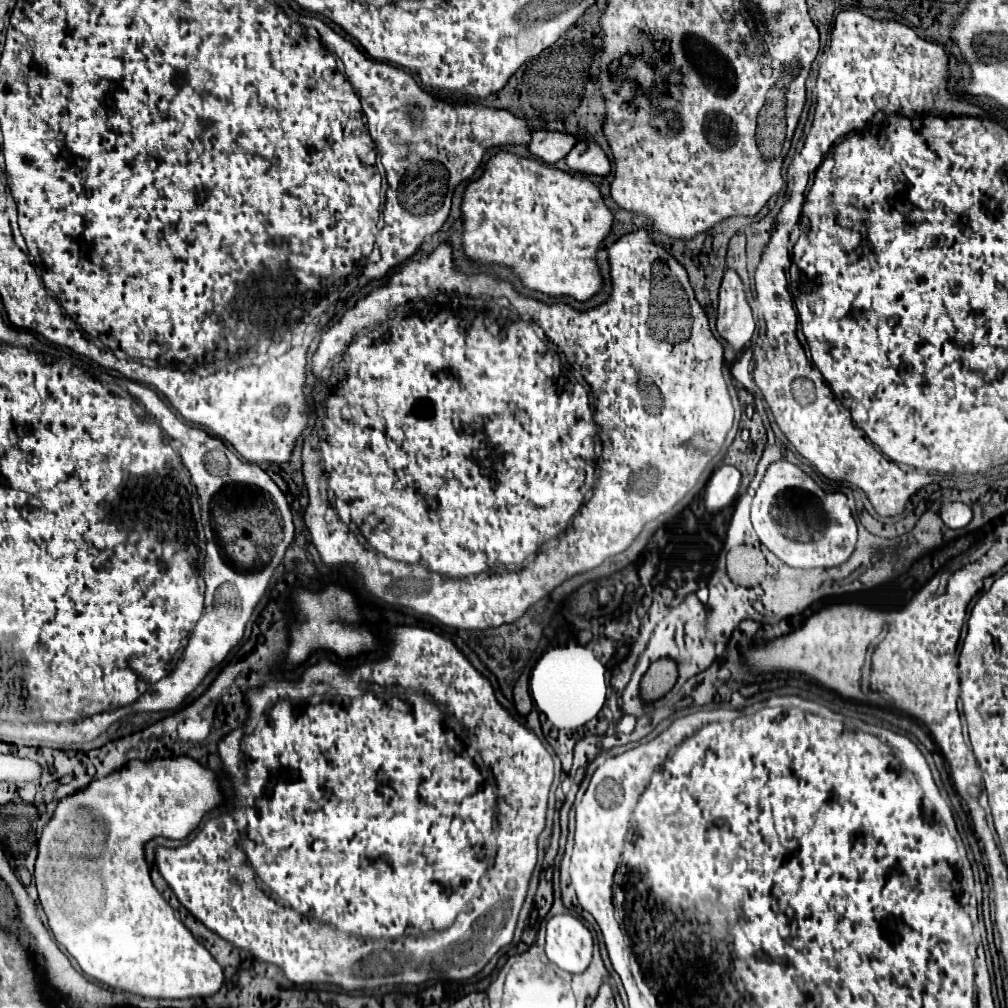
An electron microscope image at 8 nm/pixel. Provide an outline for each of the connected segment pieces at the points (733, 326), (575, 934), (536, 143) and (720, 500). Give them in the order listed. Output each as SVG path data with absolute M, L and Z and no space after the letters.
M726 270L720 286L716 330L736 352L740 352L750 342L754 328L756 324L746 302L742 280L734 270Z
M572 914L554 916L546 926L546 956L570 974L582 974L592 960L592 934Z
M532 132L528 150L546 164L556 164L572 150L574 144L576 140L572 140L572 136L564 136L562 132Z
M720 466L706 486L706 510L718 512L738 498L740 472L734 466Z

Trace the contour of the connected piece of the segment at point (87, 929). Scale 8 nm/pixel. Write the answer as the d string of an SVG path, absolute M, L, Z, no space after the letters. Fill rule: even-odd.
M192 758L130 762L126 768L92 782L82 792L60 800L42 832L36 860L36 888L56 940L76 958L86 976L142 998L200 998L214 996L224 986L224 972L212 954L182 924L174 908L150 880L144 844L154 836L186 838L200 818L222 802L214 774Z

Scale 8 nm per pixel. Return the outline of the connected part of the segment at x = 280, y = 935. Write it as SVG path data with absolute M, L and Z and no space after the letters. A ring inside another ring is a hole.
M394 628L394 630L390 630L388 632L388 656L386 658L382 658L384 660L384 664L388 662L390 666L384 666L384 670L382 670L382 666L380 666L380 674L376 672L376 670L372 670L372 664L366 664L366 666L360 666L360 692L362 692L362 688L364 686L368 686L370 682L370 678L374 678L374 682L378 684L378 680L380 680L380 688L390 688L390 684L394 686L394 684L400 684L402 686L402 690L400 692L392 692L392 694L384 694L384 692L378 692L378 696L372 692L372 690L368 690L368 688L364 688L364 692L360 694L360 696L356 696L356 698L348 698L348 696L340 696L340 694L334 694L332 696L332 692L330 690L320 690L318 686L326 680L326 662L328 660L320 660L318 662L318 666L312 666L310 670L306 670L304 672L304 676L302 676L302 680L300 682L296 682L296 684L292 684L292 682L286 682L284 678L280 678L280 680L272 680L272 682L268 682L268 684L262 684L260 688L254 688L254 690L248 690L244 696L246 696L246 700L250 702L250 712L248 712L248 722L246 722L246 726L242 726L242 728L237 728L231 731L229 734L224 736L218 743L218 754L221 760L221 765L223 770L226 772L226 775L232 784L236 785L245 785L245 776L246 776L246 786L248 786L248 796L246 796L246 802L248 802L248 806L250 808L254 808L256 812L256 816L252 818L252 820L248 820L248 826L246 826L246 832L244 832L244 822L238 822L238 820L234 820L230 814L224 814L220 820L222 820L222 824L206 824L200 832L198 832L198 836L190 842L190 844L182 844L182 846L178 846L178 848L166 848L166 846L156 846L156 850L154 850L154 856L156 856L156 866L158 866L158 870L160 870L160 874L164 876L164 880L168 882L168 886L172 888L172 892L176 894L176 898L180 900L180 904L194 916L194 918L198 918L206 928L210 928L212 932L216 932L218 936L222 936L226 942L230 942L232 946L236 946L236 948L240 948L240 950L246 950L246 952L250 952L254 958L258 958L258 960L262 960L262 962L266 962L266 964L274 964L274 966L278 966L282 972L284 972L284 976L290 980L290 982L294 982L294 984L336 984L336 986L340 986L340 988L344 988L344 990L348 990L348 992L354 992L354 990L378 990L380 986L386 986L386 984L390 984L390 986L400 986L400 984L422 984L422 982L426 982L426 980L430 980L430 978L448 978L450 981L464 981L469 978L472 978L474 974L478 974L488 962L490 962L490 958L500 950L500 948L504 948L504 946L508 946L512 940L514 940L514 930L516 930L516 920L518 920L518 914L520 914L520 910L522 910L522 904L524 904L524 900L526 900L526 890L528 890L528 884L530 884L530 878L532 878L532 870L534 870L534 866L536 866L536 860L538 860L538 844L536 844L536 838L540 838L540 834L544 832L544 828L546 828L546 808L548 808L548 792L550 792L550 786L552 786L552 780L554 780L554 760L552 760L552 756L546 752L546 748L542 746L542 742L538 740L538 736L534 734L534 730L532 728L528 728L528 726L524 726L522 722L518 722L508 710L504 710L500 704L498 704L498 700L496 700L496 696L494 696L494 688L492 688L492 684L490 684L490 680L486 678L486 676L482 676L480 672L476 672L474 670L474 666L468 662L468 658L456 648L456 644L449 640L448 638L444 637L441 634L436 634L436 632L432 632L432 630L424 630L424 628ZM278 700L292 700L292 702L296 702L296 712L270 712L274 706L276 706L276 702ZM446 706L448 706L448 710L450 712L454 712L454 716L468 728L468 732L476 738L476 746L480 748L480 754L482 754L482 758L484 758L484 762L492 768L488 768L484 762L482 762L482 758L480 758L480 754L476 754L476 756L472 756L470 752L464 752L464 754L458 754L456 752L456 742L458 740L462 740L462 732L464 732L464 726L452 716L452 714L448 714L446 712ZM500 794L502 794L502 816L498 816L498 829L497 829L497 822L496 820L496 812L497 812L497 796L500 798ZM408 936L414 936L416 938L416 942L410 942L410 940L404 940L404 948L398 948L396 946L396 940L400 940L400 938L408 938ZM456 950L456 960L450 960L450 956L452 956L452 952Z

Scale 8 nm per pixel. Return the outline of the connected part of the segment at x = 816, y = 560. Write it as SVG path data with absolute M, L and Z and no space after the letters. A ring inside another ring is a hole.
M778 460L768 466L752 502L752 526L760 542L792 568L834 568L844 564L856 548L856 520L846 494L822 490L804 470L786 460Z

